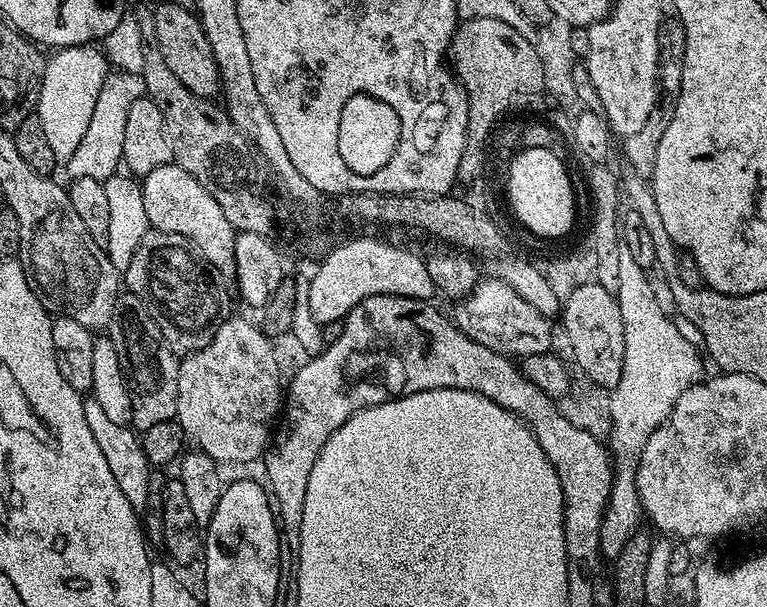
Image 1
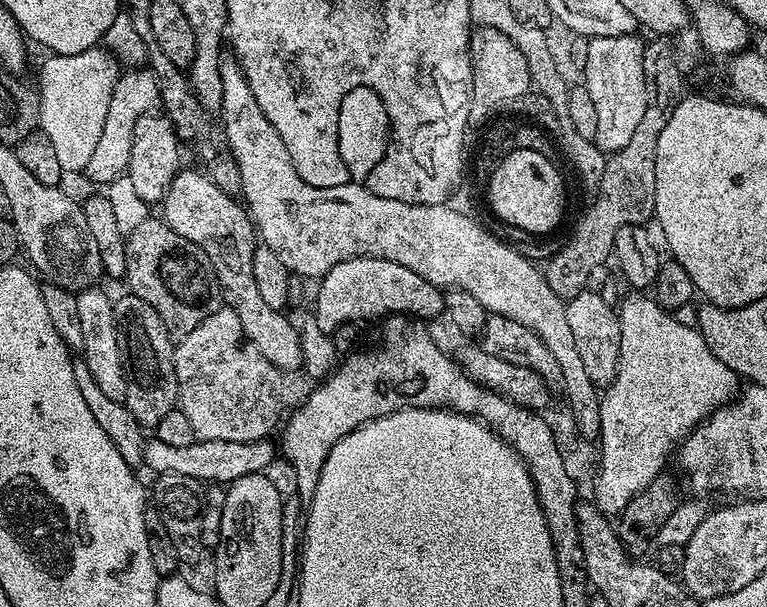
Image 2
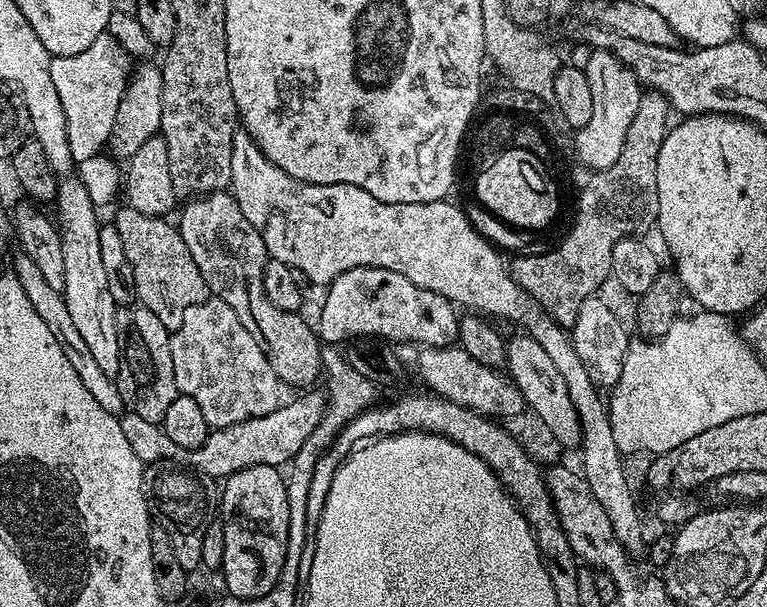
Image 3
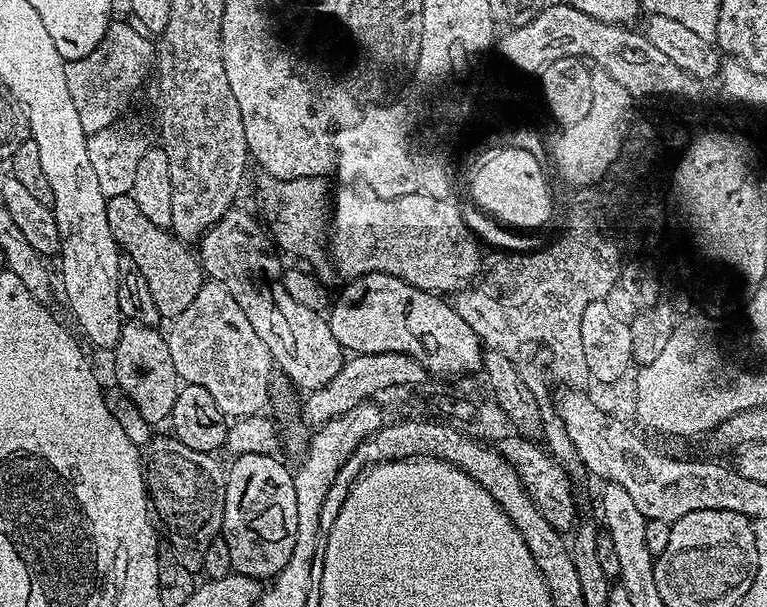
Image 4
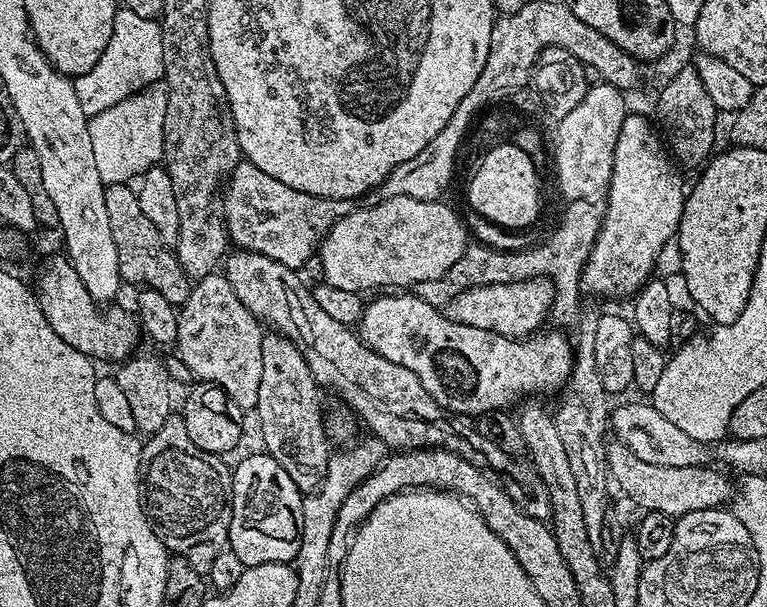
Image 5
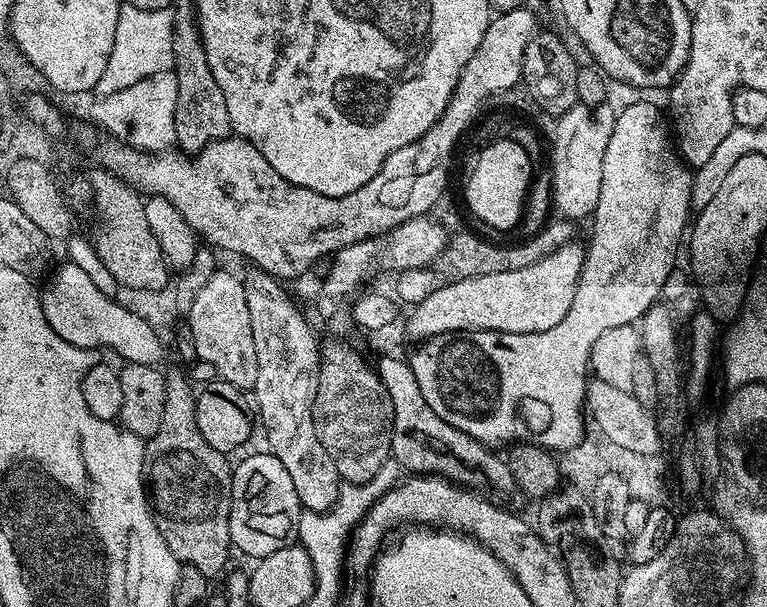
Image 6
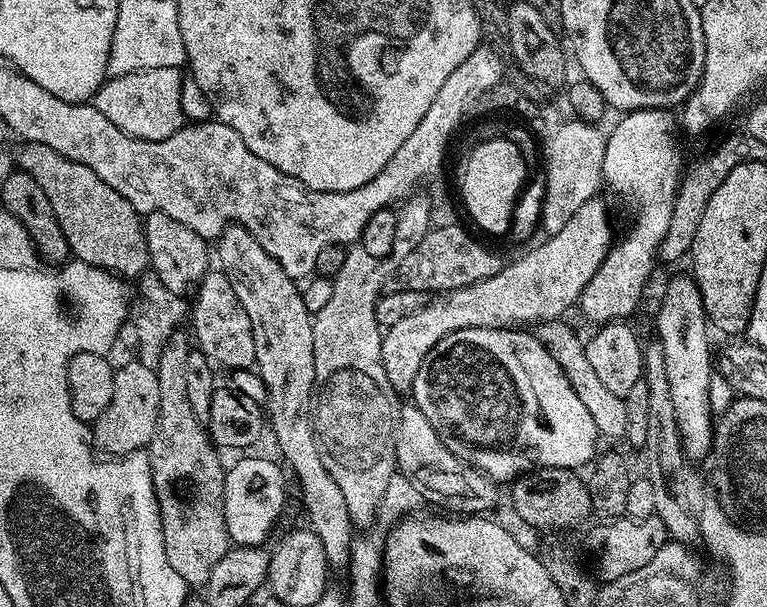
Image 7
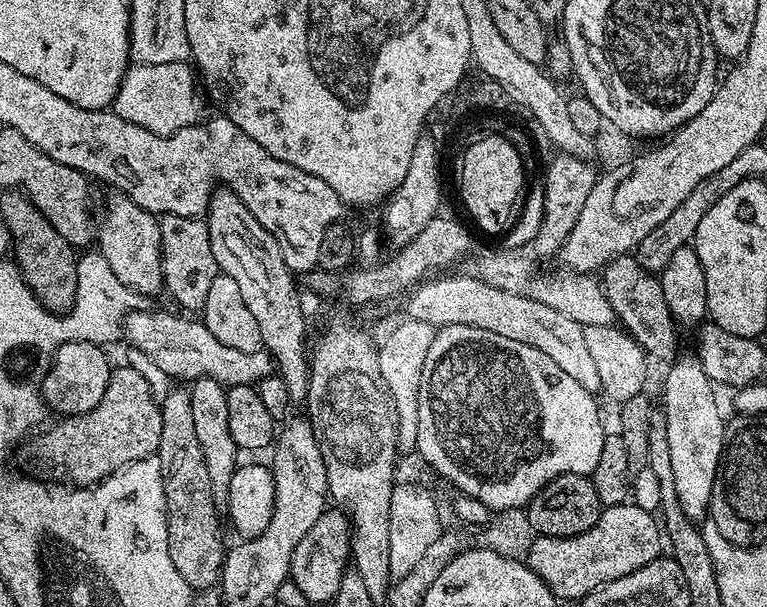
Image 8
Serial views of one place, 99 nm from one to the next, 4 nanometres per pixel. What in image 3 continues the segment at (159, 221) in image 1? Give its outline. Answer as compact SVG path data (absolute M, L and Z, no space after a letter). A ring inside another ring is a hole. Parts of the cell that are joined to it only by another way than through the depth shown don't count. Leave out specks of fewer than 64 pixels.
M227 191L211 192L209 196L198 196L187 201L188 204L184 209L181 207L180 220L178 219L178 227L182 234L182 242L186 242L186 247L189 248L190 254L194 254L194 262L198 262L198 270L202 270L202 278L206 278L206 286L209 293L215 299L224 300L230 306L230 310L234 310L234 314L238 314L238 322L242 322L242 326L246 326L246 330L250 330L250 334L254 334L254 338L262 346L262 350L266 354L266 358L270 362L270 366L274 370L274 374L278 377L281 385L288 384L308 384L304 386L312 386L315 380L321 375L322 369L320 366L320 349L322 341L318 335L317 329L312 328L303 320L303 315L300 312L287 312L286 310L278 310L278 306L274 306L274 302L270 302L270 298L266 298L266 286L264 285L264 268L268 265L270 259L266 246L262 242L262 234L258 234L258 230L254 230L254 226L250 226L250 221L246 218L246 214L242 214L241 208L238 207L238 202Z

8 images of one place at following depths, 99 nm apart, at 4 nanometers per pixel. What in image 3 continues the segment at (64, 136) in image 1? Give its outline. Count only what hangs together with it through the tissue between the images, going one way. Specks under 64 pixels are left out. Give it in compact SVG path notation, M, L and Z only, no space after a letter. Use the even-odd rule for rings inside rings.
M107 31L98 34L82 54L53 56L50 79L54 82L54 90L58 90L62 114L66 114L66 138L73 161L94 158L105 151L114 130L118 104L134 69L134 61L128 56L131 56L129 49L123 48Z

